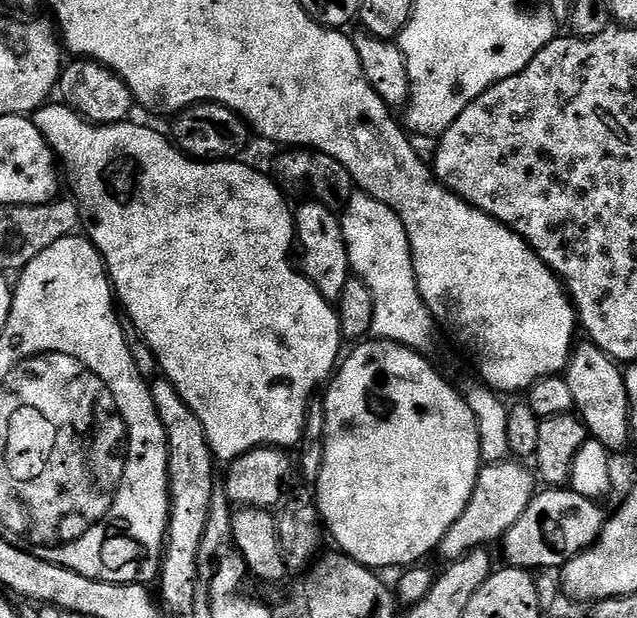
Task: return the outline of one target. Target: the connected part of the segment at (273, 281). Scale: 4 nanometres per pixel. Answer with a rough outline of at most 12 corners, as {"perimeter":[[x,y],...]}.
{"perimeter":[[41,106],[127,321],[221,463],[341,361],[244,160]]}

